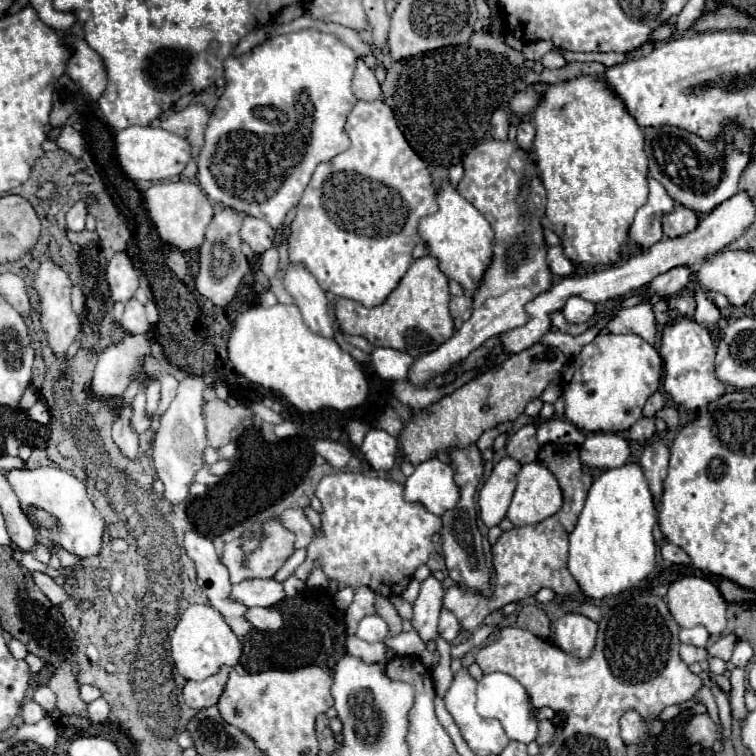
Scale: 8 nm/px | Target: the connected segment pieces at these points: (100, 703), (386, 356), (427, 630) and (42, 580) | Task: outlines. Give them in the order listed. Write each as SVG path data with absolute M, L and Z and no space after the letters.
M102 697L88 705L88 717L96 723L104 723L108 719L108 713L110 713L110 705Z
M376 347L368 355L372 369L386 381L404 381L410 365L414 363L414 357L410 357L408 353L386 347Z
M430 575L420 583L420 595L414 603L414 617L412 625L420 633L424 641L438 637L438 615L442 611L442 583Z
M34 571L32 577L34 577L34 583L40 587L40 591L42 591L54 605L60 605L60 603L64 603L66 599L70 599L68 593L66 593L52 577L48 577L48 575L40 573L40 571Z

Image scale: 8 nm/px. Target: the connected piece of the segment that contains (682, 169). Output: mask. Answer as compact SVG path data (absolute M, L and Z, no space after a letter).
M650 127L646 133L646 155L650 157L650 177L660 181L666 191L684 207L696 213L708 213L716 209L720 203L728 201L740 185L740 175L750 163L752 153L752 135L736 127L726 129L722 141L716 139L712 143L692 135L684 129L676 127Z

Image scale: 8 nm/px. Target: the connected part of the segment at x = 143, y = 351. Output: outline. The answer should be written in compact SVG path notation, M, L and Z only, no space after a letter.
M126 333L120 343L100 353L90 391L94 397L122 397L142 359L150 353L150 337Z

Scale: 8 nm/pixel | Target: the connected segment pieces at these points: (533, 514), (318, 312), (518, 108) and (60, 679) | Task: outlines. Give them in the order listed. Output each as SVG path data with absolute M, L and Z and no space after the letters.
M528 463L522 465L522 469L516 475L516 491L514 491L514 499L508 507L508 519L512 521L512 525L516 527L524 527L524 525L536 525L548 517L552 517L560 507L562 507L562 491L558 487L556 477L540 463Z
M290 265L282 275L282 281L302 311L310 331L320 333L326 339L334 339L334 325L328 315L328 299L316 279L302 265Z
M532 85L530 89L526 89L526 91L520 91L520 93L516 93L508 103L510 103L510 109L516 113L516 115L528 115L534 107L536 107L536 103L540 101L540 95L536 93L536 89L542 93L544 89L546 89L546 85Z
M62 661L48 681L48 687L56 695L56 707L66 715L86 717L86 703L80 699L78 683L74 681L74 669L68 661Z

